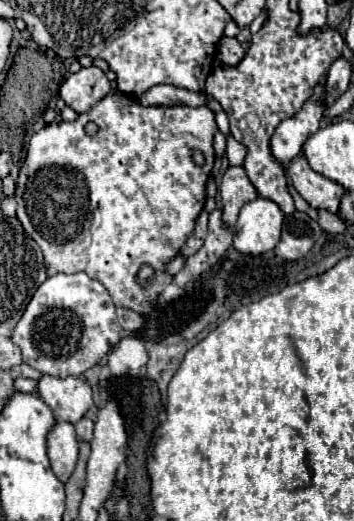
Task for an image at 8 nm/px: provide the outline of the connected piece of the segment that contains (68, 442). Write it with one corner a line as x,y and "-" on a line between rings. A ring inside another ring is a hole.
55,422
47,436
47,454
55,476
61,482
67,482
77,462
77,434
71,422

